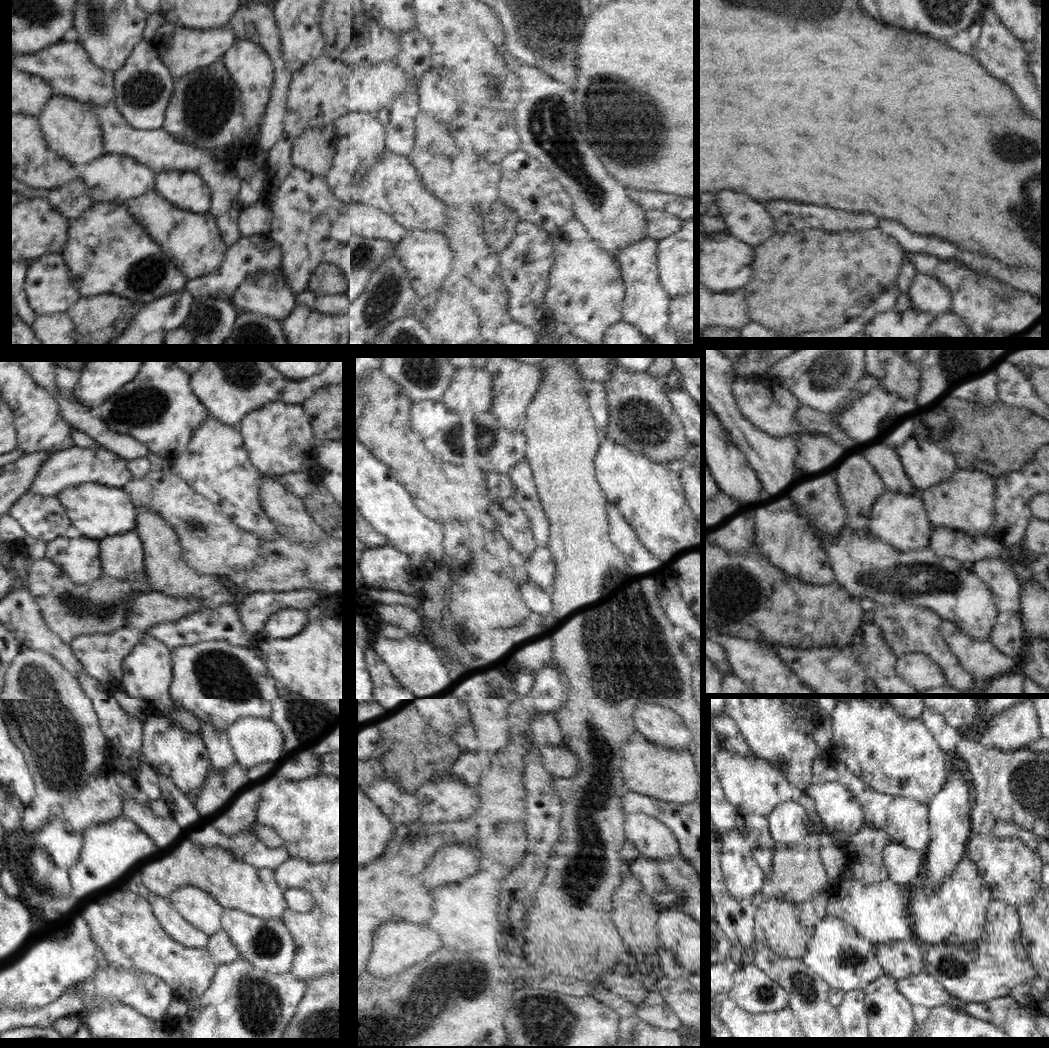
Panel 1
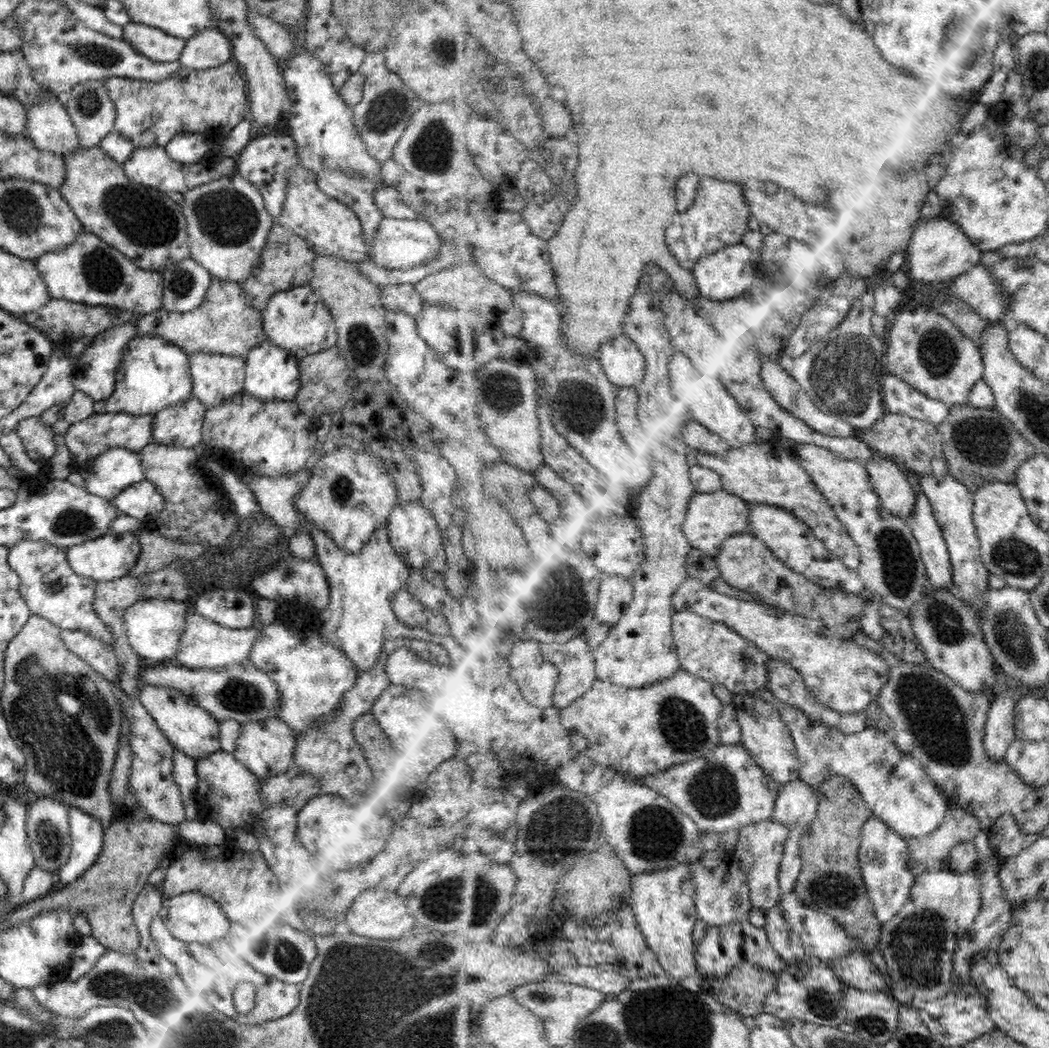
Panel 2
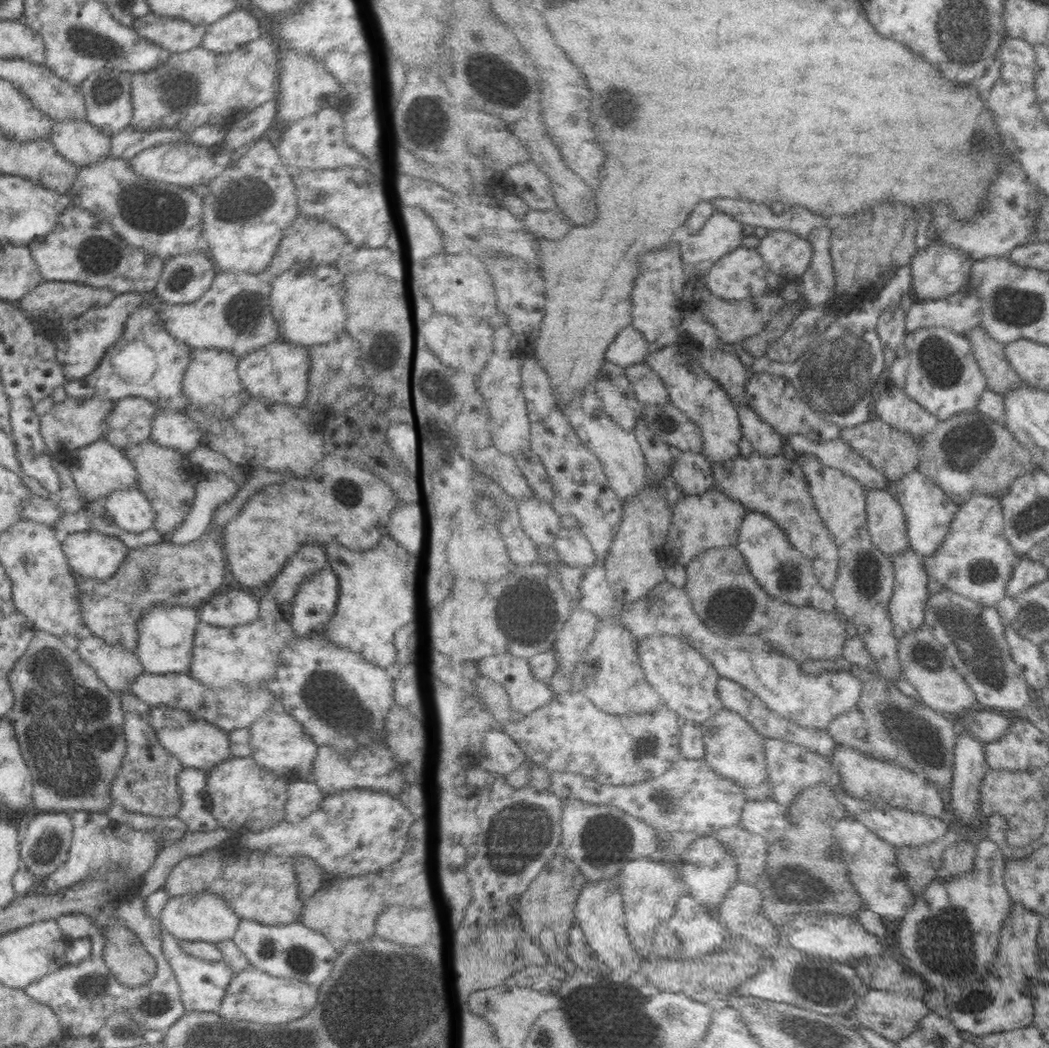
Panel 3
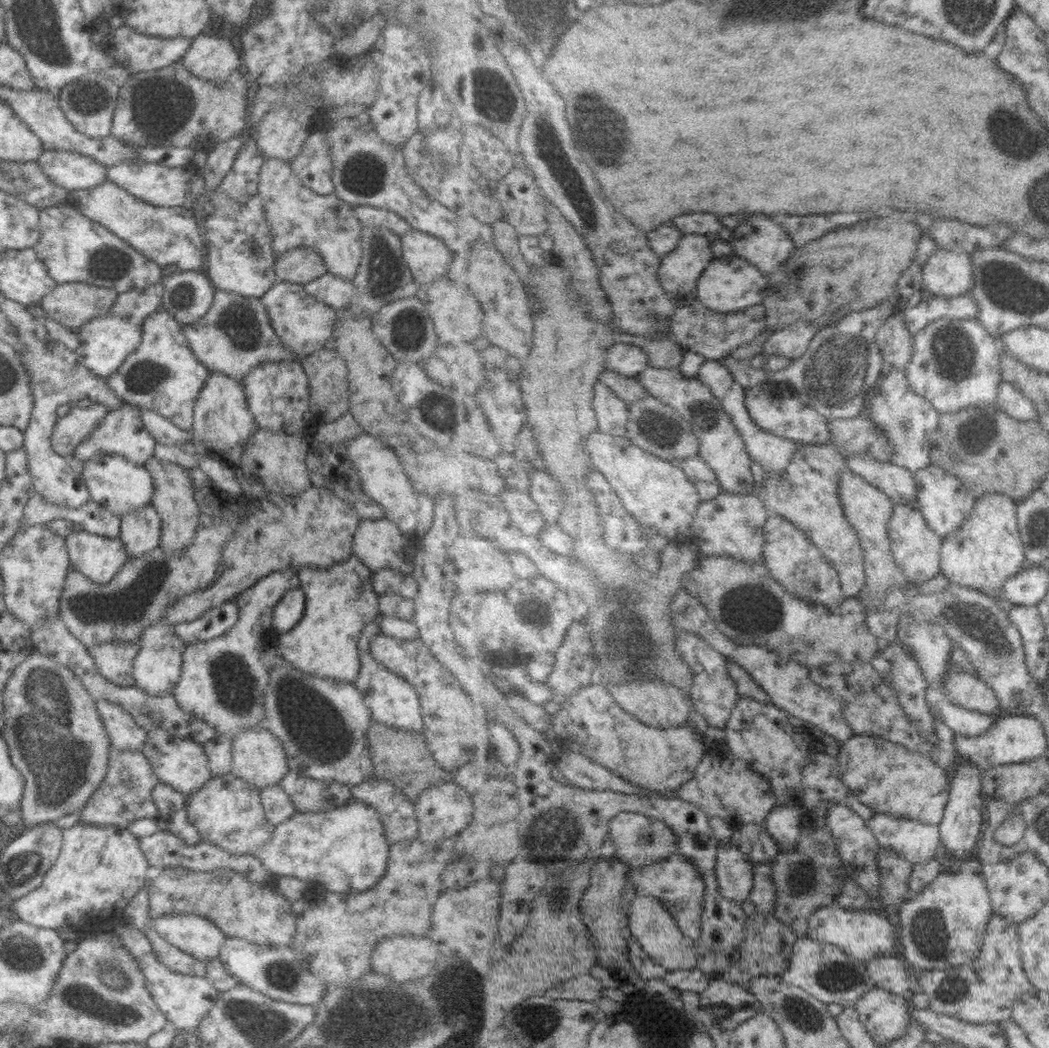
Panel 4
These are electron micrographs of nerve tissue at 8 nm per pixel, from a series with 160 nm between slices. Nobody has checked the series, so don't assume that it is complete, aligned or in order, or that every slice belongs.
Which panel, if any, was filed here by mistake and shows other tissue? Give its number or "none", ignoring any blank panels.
none

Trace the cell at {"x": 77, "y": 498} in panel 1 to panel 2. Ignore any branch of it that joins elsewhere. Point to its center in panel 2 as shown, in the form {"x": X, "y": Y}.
{"x": 114, "y": 470}

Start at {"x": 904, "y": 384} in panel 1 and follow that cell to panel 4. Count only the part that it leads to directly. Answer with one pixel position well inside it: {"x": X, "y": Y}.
{"x": 896, "y": 341}

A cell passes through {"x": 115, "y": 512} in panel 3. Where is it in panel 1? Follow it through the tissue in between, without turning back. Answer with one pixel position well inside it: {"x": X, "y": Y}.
{"x": 121, "y": 554}

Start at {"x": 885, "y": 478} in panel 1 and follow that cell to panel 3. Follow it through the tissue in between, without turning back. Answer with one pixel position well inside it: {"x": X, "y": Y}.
{"x": 837, "y": 454}

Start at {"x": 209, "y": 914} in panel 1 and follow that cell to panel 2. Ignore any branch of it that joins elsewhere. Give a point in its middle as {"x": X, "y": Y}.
{"x": 190, "y": 918}

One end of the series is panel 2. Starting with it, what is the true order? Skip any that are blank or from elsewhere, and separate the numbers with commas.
2, 3, 4, 1

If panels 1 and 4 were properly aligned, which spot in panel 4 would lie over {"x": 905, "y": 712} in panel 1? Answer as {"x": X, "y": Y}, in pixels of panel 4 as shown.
{"x": 912, "y": 750}

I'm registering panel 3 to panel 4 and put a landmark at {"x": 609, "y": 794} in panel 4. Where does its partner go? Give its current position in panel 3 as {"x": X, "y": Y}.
{"x": 571, "y": 797}

